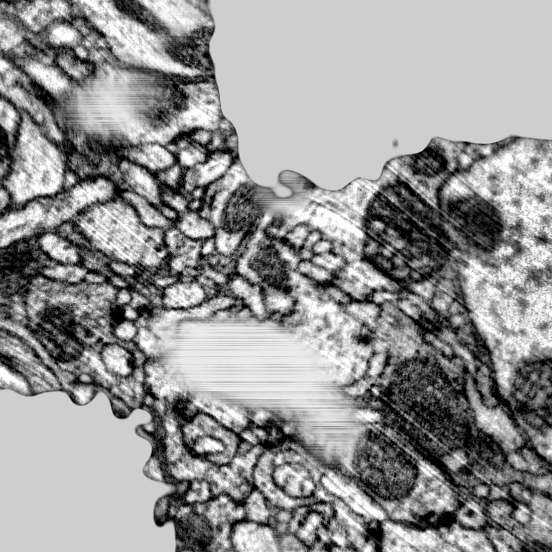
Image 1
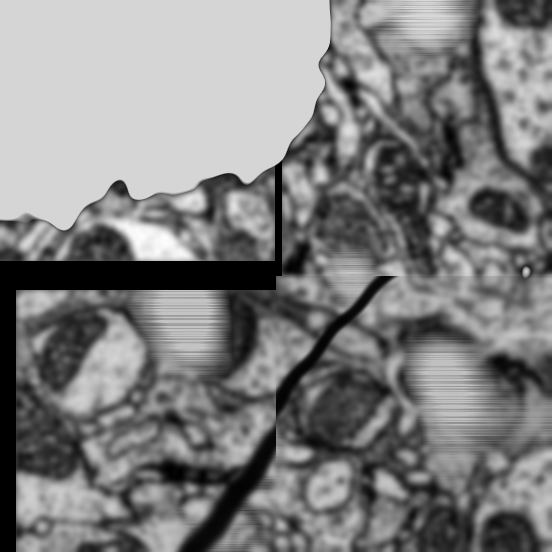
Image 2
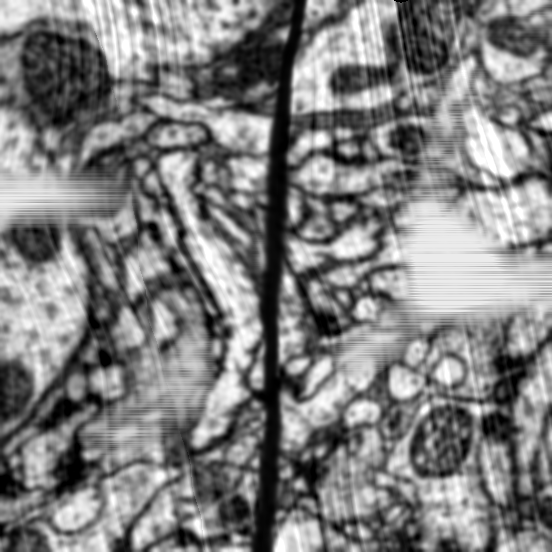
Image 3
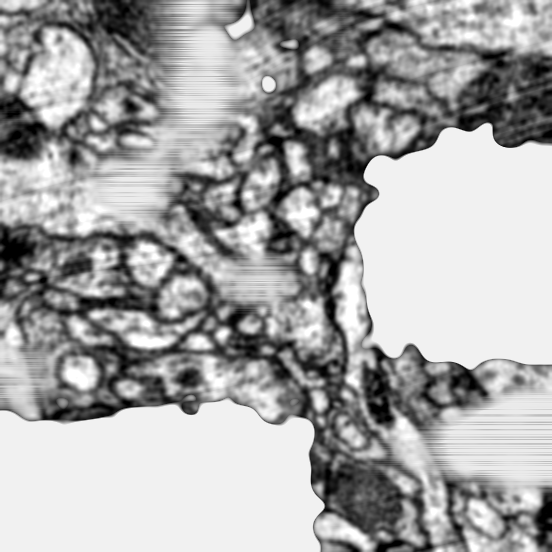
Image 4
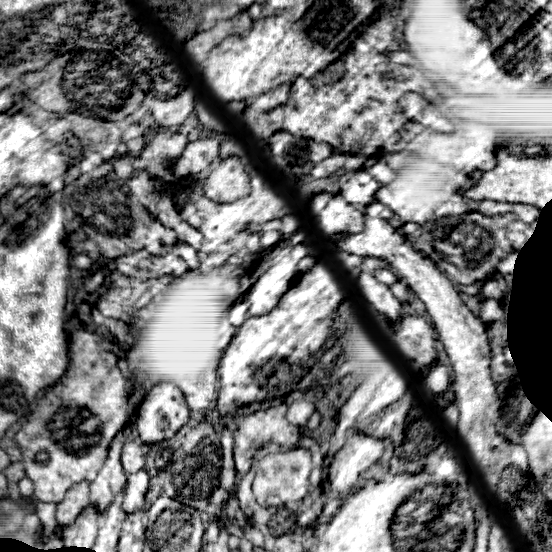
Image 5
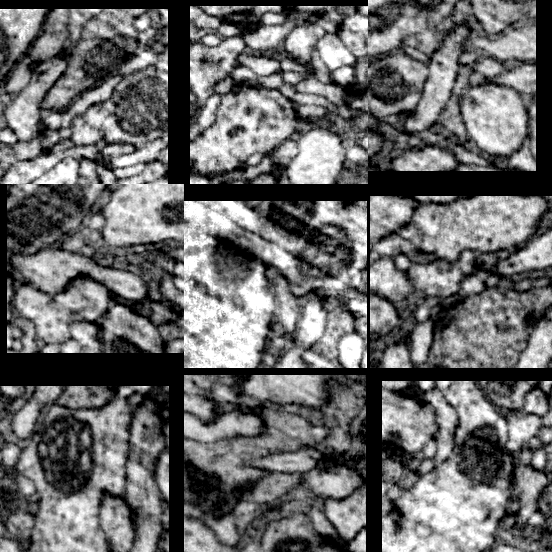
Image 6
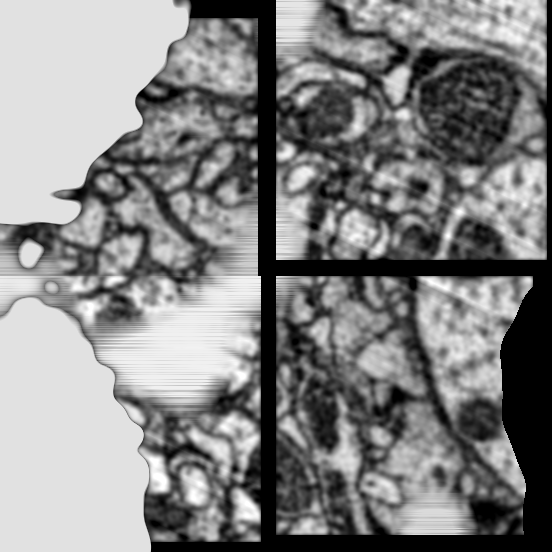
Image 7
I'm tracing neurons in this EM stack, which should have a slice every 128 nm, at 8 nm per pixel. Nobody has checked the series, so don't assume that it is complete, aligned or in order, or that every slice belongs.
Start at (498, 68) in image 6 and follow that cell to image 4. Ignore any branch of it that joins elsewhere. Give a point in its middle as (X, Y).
(19, 59)

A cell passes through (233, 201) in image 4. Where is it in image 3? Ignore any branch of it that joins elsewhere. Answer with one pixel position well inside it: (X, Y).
(320, 227)

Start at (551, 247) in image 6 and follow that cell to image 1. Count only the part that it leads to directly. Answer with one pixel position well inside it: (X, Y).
(59, 249)

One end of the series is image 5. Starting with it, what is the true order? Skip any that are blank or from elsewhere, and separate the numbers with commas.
5, 2, 7, 4, 3, 6, 1

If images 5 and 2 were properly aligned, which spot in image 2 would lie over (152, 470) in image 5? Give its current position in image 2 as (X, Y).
(403, 232)

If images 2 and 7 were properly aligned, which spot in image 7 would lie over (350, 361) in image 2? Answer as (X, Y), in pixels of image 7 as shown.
(332, 65)

